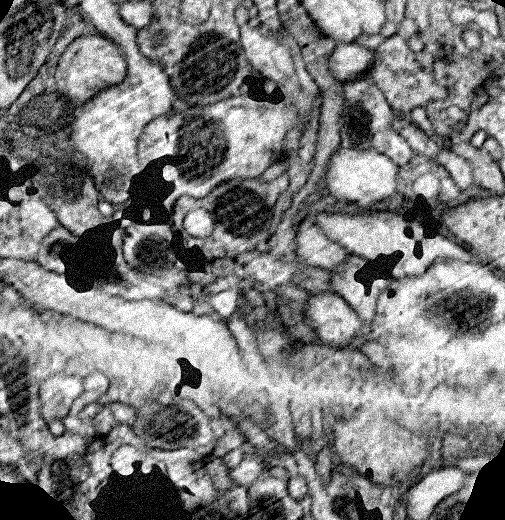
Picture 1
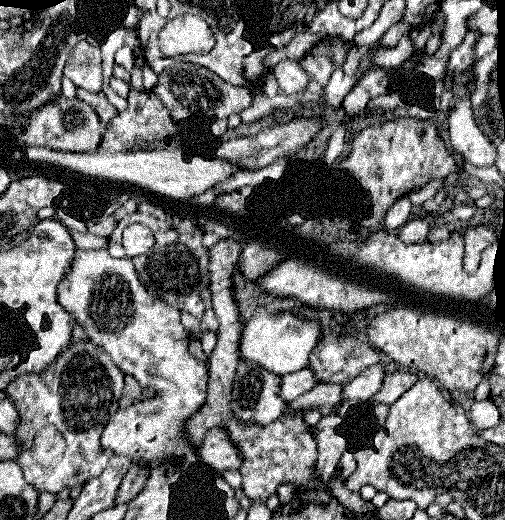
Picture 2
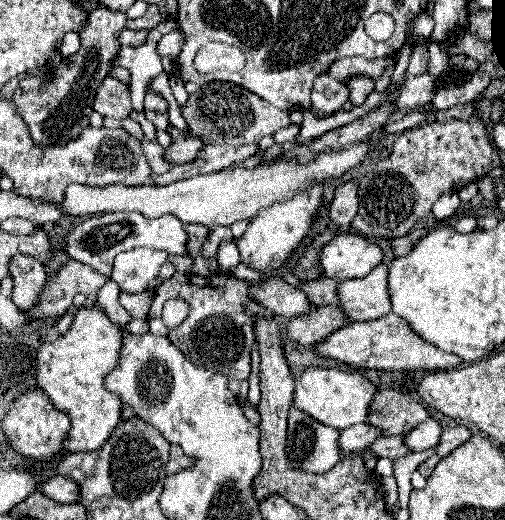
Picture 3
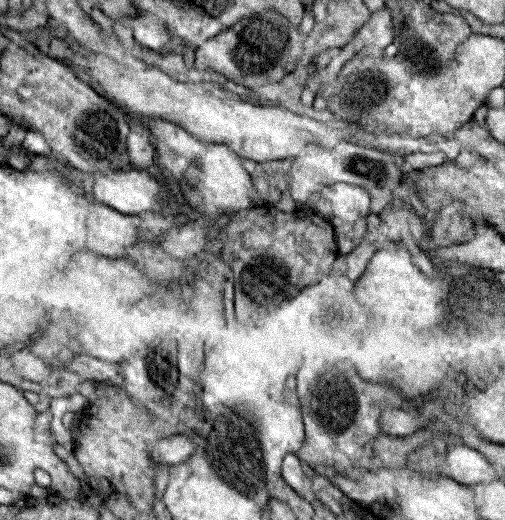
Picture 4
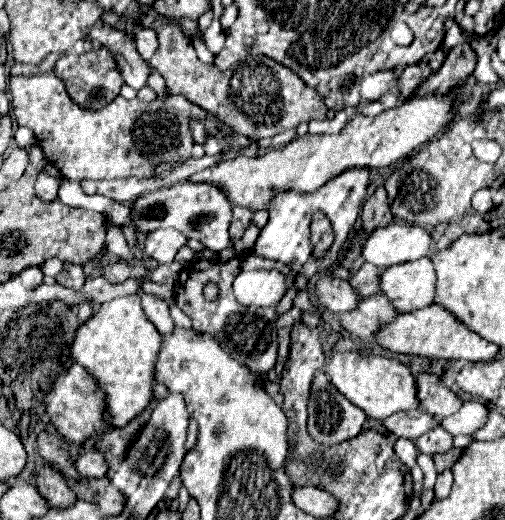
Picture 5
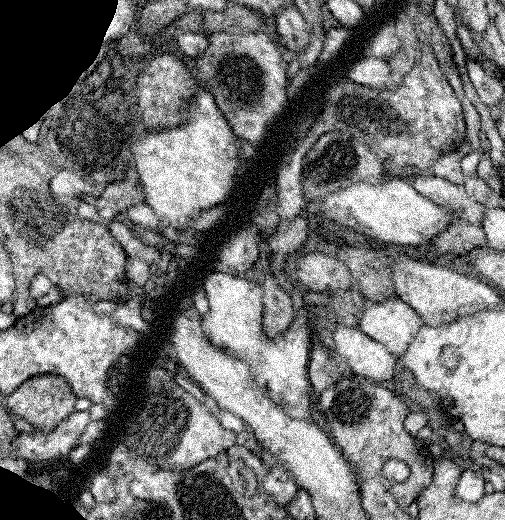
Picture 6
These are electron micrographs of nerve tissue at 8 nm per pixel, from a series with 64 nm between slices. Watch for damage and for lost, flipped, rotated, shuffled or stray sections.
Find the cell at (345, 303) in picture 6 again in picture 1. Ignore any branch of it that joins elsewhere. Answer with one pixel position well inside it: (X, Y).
(312, 279)

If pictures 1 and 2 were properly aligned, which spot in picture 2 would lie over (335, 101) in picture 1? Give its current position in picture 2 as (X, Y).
(216, 406)

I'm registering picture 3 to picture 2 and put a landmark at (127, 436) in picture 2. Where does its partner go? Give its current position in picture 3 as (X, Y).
(182, 501)

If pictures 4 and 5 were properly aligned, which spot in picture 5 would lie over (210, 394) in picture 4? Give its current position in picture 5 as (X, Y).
(274, 445)

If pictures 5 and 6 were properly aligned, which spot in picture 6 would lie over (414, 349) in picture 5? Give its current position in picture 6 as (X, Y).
(416, 264)

